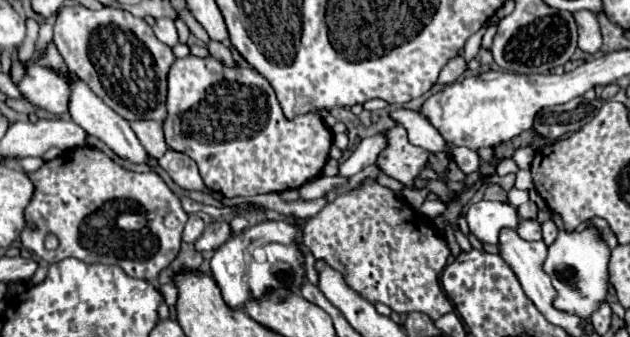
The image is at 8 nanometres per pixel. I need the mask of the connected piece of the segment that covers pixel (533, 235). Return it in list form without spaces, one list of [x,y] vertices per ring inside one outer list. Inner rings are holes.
[[[522,220],[518,226],[518,236],[532,242],[532,240],[542,240],[540,234],[540,222],[538,220]]]

